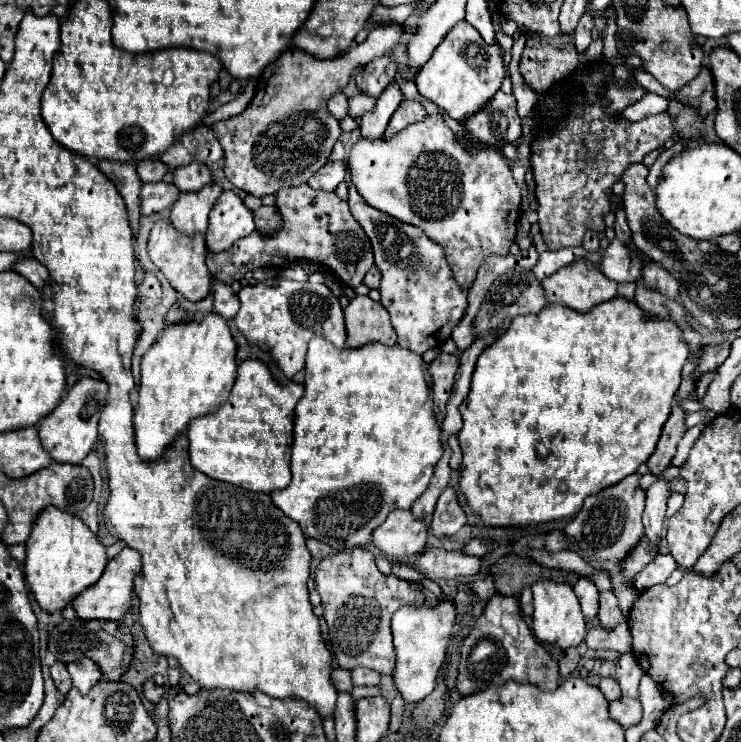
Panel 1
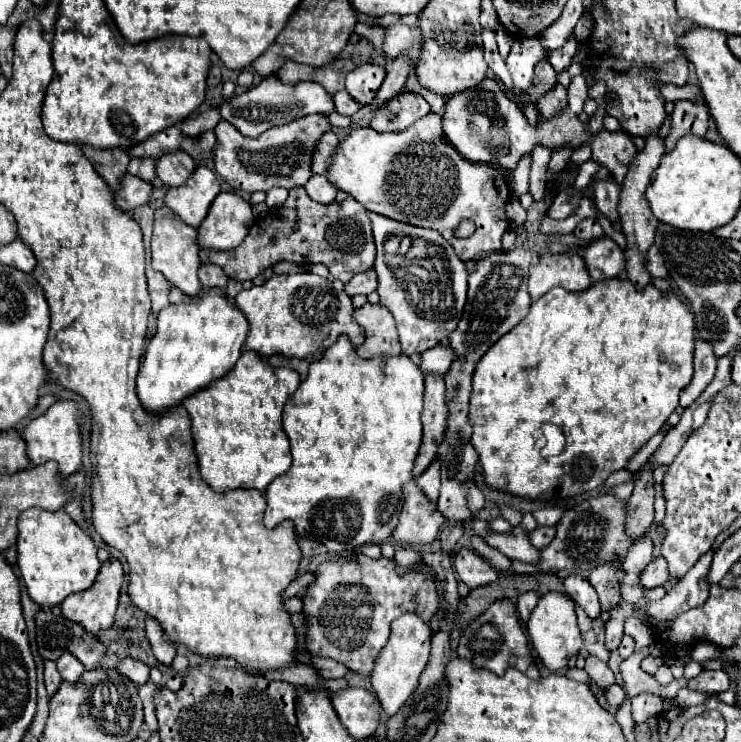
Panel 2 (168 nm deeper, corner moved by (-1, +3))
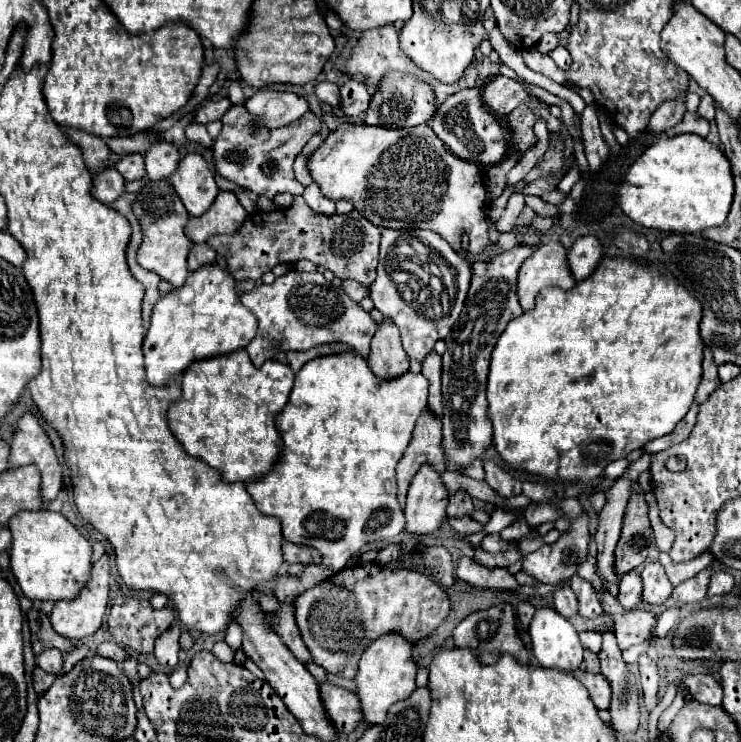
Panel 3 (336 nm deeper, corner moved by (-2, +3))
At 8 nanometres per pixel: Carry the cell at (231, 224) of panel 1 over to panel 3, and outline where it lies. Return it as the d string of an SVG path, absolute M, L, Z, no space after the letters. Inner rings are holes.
M221 191L215 203L201 217L191 217L185 233L193 243L205 243L211 235L235 233L247 219L245 207L233 191Z

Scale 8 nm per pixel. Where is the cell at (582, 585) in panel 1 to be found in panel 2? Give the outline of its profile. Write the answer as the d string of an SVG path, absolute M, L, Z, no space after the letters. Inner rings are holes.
M570 575L570 577L564 579L564 587L566 587L566 593L572 597L572 601L578 603L590 619L600 617L602 609L600 609L598 595L594 593L594 587L590 587L590 583L584 577Z

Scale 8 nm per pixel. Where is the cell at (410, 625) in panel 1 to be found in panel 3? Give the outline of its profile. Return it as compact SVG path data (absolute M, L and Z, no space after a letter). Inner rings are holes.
M387 633L379 637L375 643L371 643L359 661L359 671L355 677L357 697L361 701L365 721L371 725L383 723L389 707L401 699L407 699L407 695L411 695L417 689L415 675L417 663L413 659L413 643L407 641L401 633Z

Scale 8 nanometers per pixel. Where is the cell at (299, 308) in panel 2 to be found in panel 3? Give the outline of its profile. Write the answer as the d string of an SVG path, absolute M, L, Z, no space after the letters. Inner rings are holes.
M289 271L275 279L271 285L259 285L249 293L241 295L241 303L257 317L259 331L247 345L247 353L255 367L273 359L277 353L287 351L307 351L325 343L347 343L361 357L369 353L369 341L375 333L375 321L367 311L363 311L347 293L329 283L319 271L299 273Z

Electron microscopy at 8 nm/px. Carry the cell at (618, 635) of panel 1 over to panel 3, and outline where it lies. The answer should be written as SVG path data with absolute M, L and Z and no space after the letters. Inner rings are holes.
M565 585L563 589L559 589L559 591L555 591L555 609L563 615L563 617L567 617L567 619L571 619L571 617L579 617L579 603L577 603L577 597L575 597L575 593L571 591L571 587L569 585Z

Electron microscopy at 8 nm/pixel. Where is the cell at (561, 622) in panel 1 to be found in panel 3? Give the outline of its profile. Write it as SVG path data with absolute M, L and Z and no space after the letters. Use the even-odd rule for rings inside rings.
M539 607L529 625L533 655L543 667L573 671L583 661L575 627L553 607Z

